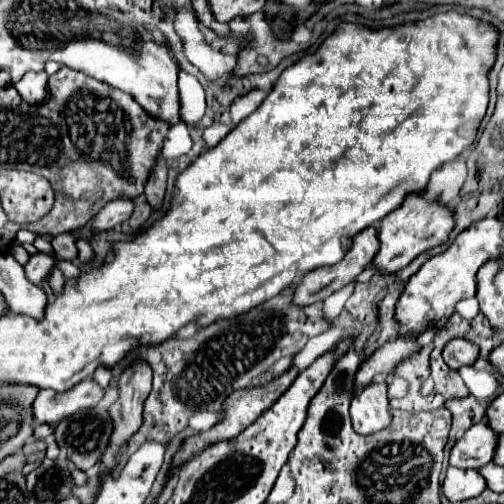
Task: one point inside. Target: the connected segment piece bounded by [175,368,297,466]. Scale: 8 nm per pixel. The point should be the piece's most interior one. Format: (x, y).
(241, 408)

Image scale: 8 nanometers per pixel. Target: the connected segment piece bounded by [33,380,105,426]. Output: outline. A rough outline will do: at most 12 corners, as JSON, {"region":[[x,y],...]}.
{"region":[[93,380],[63,394],[39,390],[33,418],[57,426],[77,410],[93,408],[105,390]]}

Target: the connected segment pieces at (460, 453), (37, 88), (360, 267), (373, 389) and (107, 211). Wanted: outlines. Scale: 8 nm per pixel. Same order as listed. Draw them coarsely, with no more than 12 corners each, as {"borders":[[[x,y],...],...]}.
{"borders":[[[471,426],[451,448],[449,464],[479,470],[493,460],[497,434]],[[27,72],[13,84],[21,98],[39,104],[47,96],[47,74]],[[377,232],[353,238],[341,262],[305,274],[295,306],[323,302],[353,282],[379,250]],[[369,384],[351,400],[353,430],[363,436],[393,420],[387,386]],[[111,200],[89,222],[93,232],[121,226],[133,200]]]}

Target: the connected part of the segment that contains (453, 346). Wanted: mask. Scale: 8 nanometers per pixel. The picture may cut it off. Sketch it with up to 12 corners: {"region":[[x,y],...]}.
{"region":[[453,338],[443,348],[451,370],[471,366],[479,348],[465,338]]}

